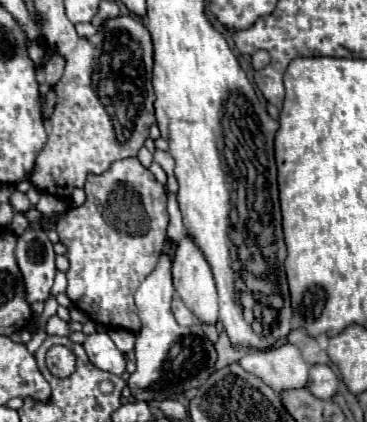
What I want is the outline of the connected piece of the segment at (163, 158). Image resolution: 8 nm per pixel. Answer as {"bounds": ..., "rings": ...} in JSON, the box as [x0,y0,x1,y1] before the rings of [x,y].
{"bounds":[154,150,174,174],"rings":[[[156,150],[156,152],[154,152],[154,162],[158,162],[158,164],[164,168],[166,174],[170,174],[170,172],[174,170],[174,160],[172,160],[172,156],[170,156],[168,152]]]}

